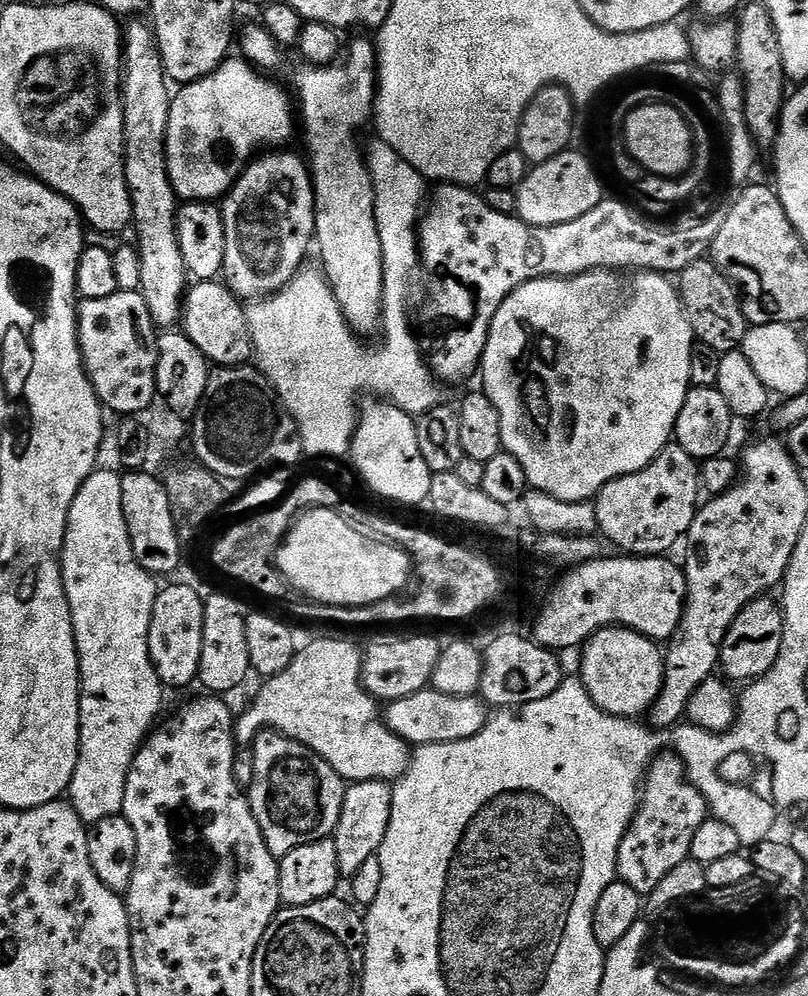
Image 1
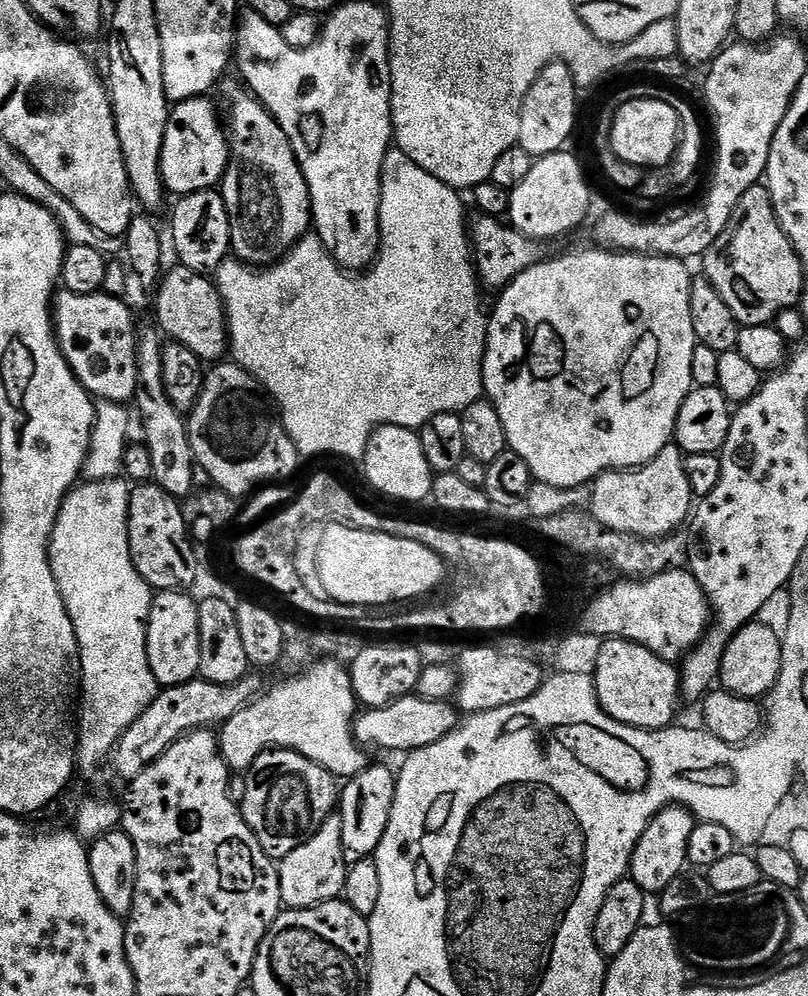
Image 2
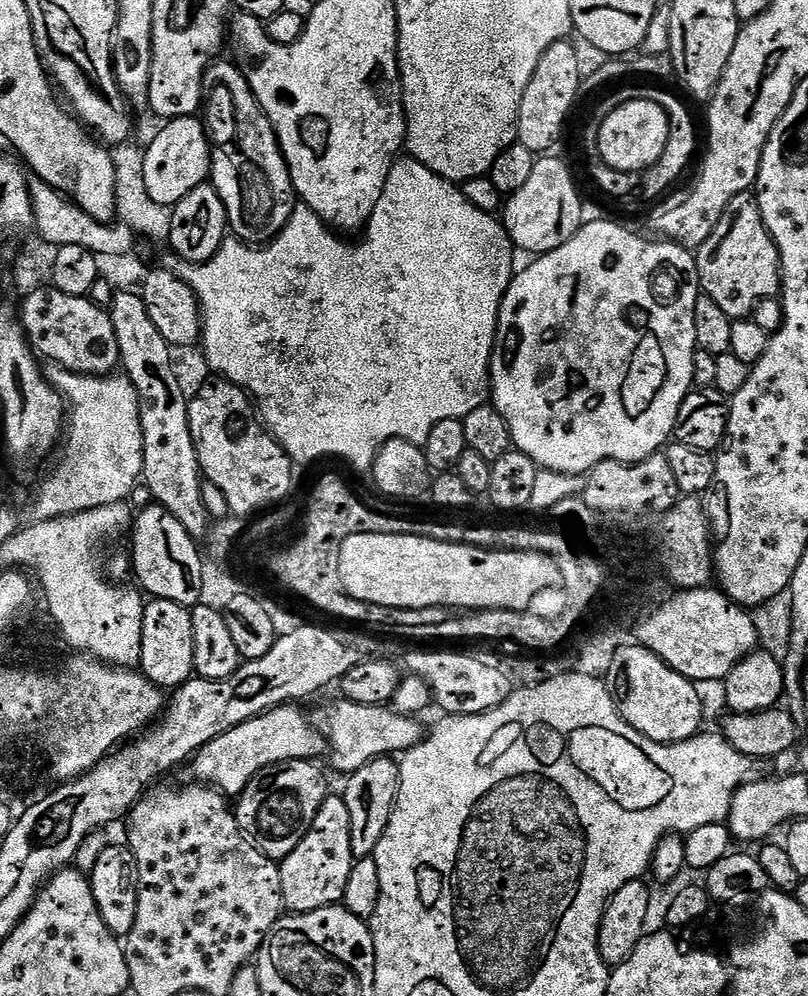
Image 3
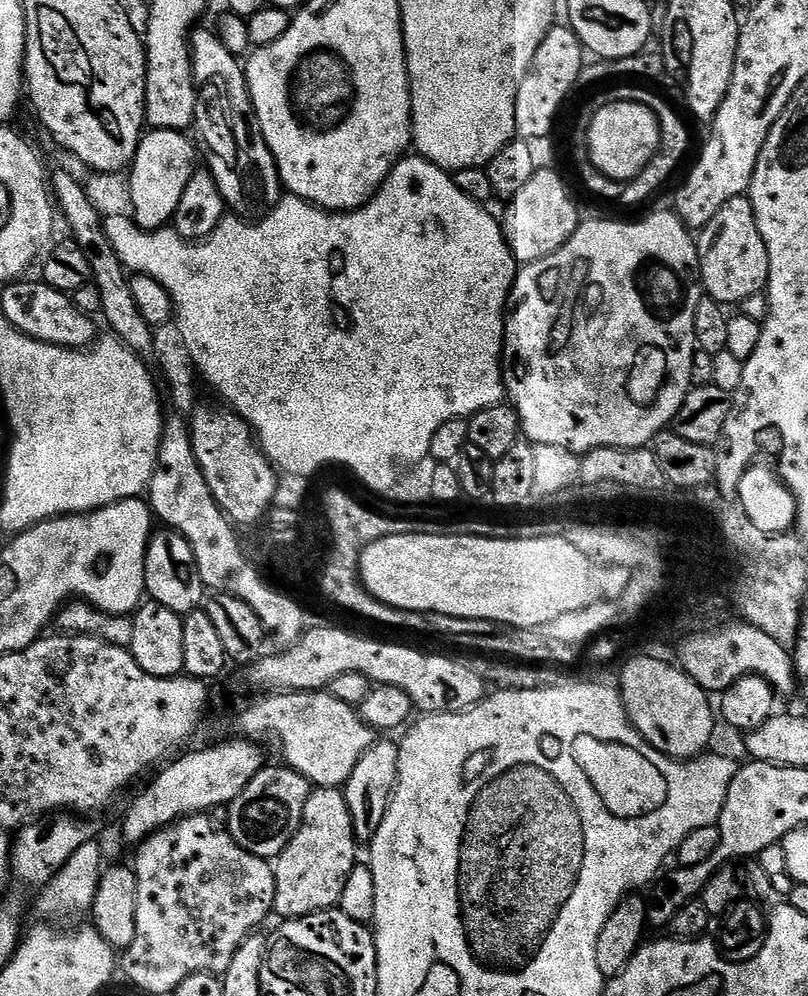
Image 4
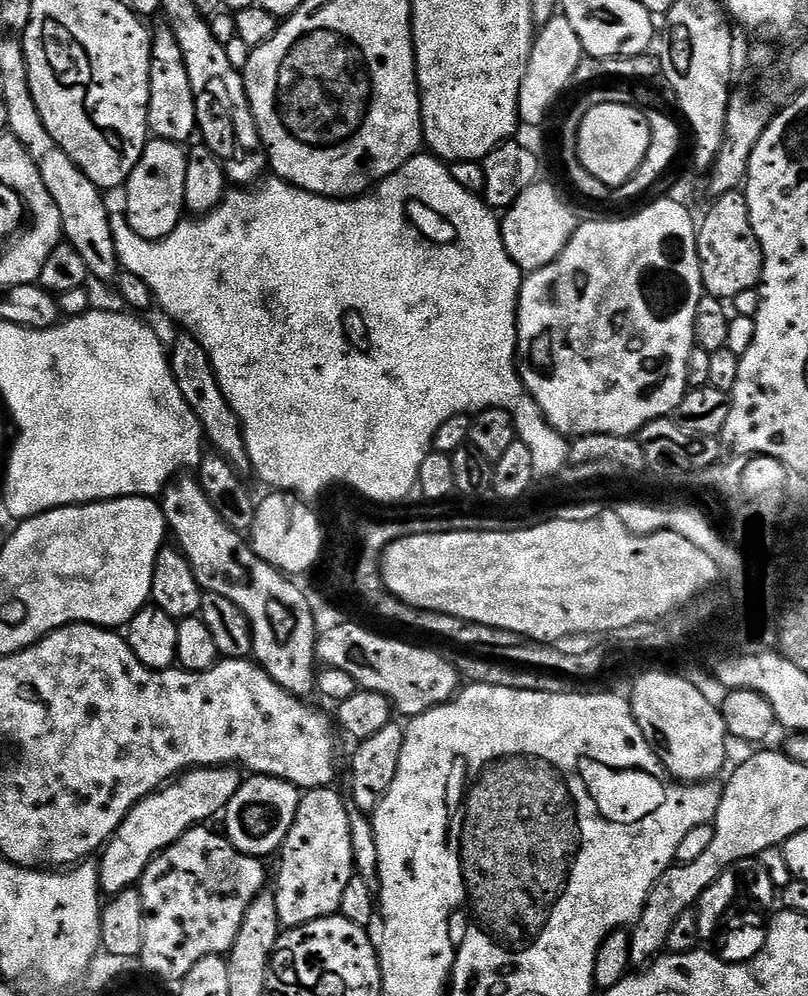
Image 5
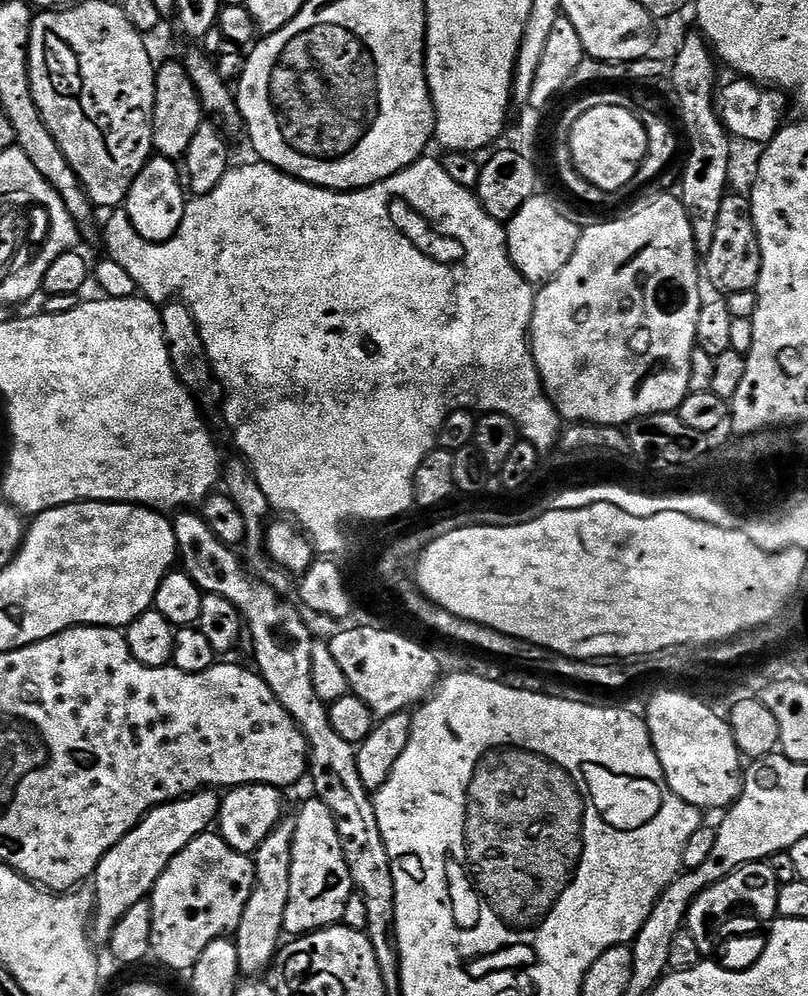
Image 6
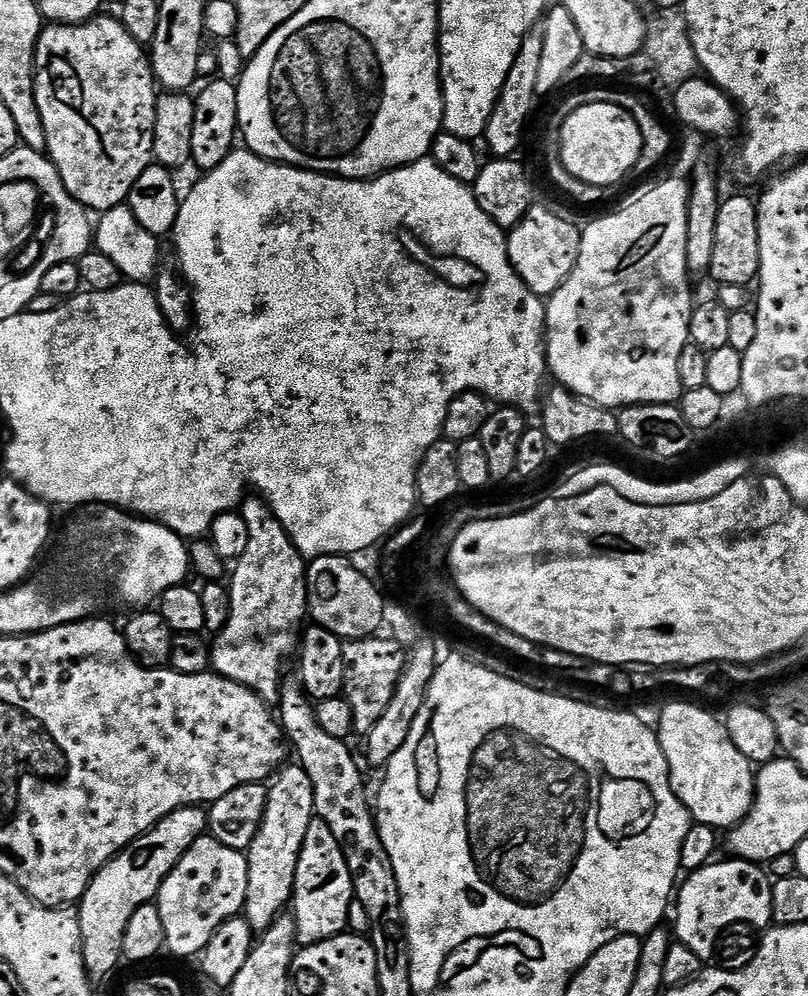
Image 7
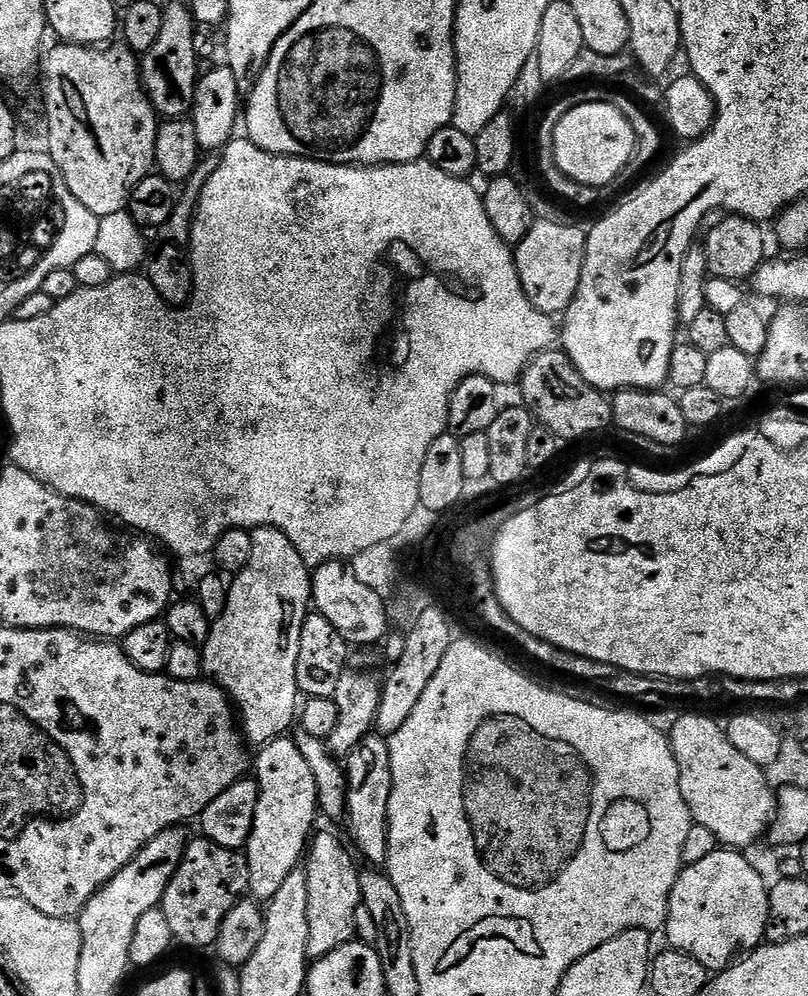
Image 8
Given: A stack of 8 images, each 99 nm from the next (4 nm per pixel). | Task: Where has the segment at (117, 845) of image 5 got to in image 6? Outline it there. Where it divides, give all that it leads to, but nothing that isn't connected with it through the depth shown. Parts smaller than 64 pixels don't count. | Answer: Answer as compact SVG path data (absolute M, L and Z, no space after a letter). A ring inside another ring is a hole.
M201 790L193 792L191 796L184 796L181 800L172 800L169 804L158 806L150 810L144 816L144 820L138 822L138 826L134 826L134 830L130 830L130 834L126 834L122 842L118 842L118 846L109 850L102 858L102 862L98 862L94 877L94 885L96 884L96 888L94 887L94 919L90 925L90 935L97 945L107 945L109 938L112 937L114 926L118 926L122 914L126 914L130 906L138 906L138 902L148 900L151 897L153 886L158 882L158 878L162 878L168 863L179 852L186 850L186 846L190 846L194 838L203 836L217 823L220 801L221 797L215 791Z

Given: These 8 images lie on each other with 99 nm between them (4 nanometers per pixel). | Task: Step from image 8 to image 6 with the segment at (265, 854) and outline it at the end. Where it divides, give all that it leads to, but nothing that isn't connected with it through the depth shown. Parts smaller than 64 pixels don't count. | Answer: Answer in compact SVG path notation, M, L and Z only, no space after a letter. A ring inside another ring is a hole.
M285 818L270 834L270 838L266 838L266 842L262 842L262 846L258 846L258 850L254 854L256 884L252 888L250 902L246 902L246 910L242 910L242 922L238 922L234 933L236 949L238 950L238 966L245 977L259 977L261 975L259 972L266 971L271 964L273 967L282 947L280 936L283 937L285 935L286 902L290 902L290 858L292 857L293 838L294 823L291 819Z

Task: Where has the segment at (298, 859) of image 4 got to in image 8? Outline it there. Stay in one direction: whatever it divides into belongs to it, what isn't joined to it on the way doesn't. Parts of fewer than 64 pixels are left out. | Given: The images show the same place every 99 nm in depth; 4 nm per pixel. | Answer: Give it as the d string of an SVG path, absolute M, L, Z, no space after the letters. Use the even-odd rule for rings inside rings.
M317 831L311 837L306 849L306 871L308 873L309 886L309 940L308 955L319 958L338 950L338 946L353 943L356 936L356 912L361 908L360 902L360 873L356 868L350 853L344 849L344 844L332 832Z

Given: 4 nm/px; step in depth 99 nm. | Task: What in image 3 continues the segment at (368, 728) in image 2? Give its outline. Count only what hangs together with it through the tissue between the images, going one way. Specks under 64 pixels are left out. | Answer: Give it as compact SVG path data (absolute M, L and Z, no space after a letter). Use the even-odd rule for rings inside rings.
M337 698L333 704L326 705L320 712L320 720L318 719L330 756L332 752L332 764L338 771L344 772L343 774L362 770L362 766L379 756L392 758L409 752L426 735L426 728L420 722L415 716L398 714L391 706L362 706L358 702L343 698Z

